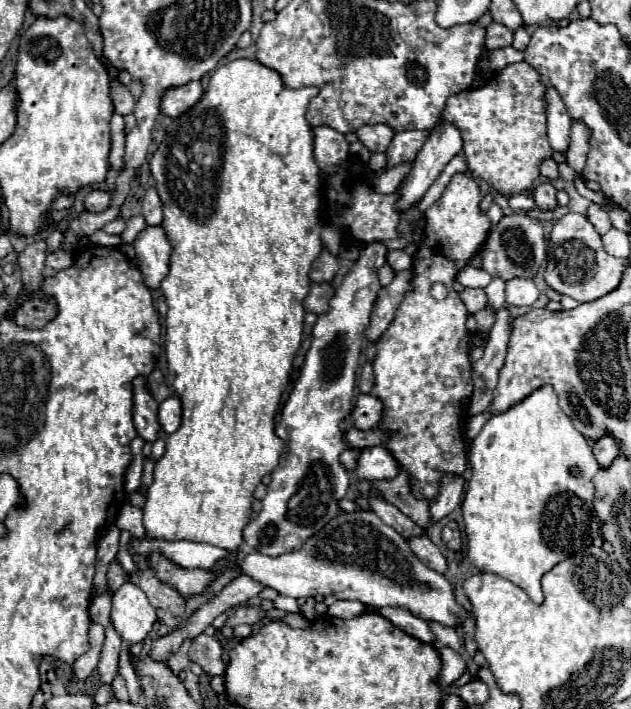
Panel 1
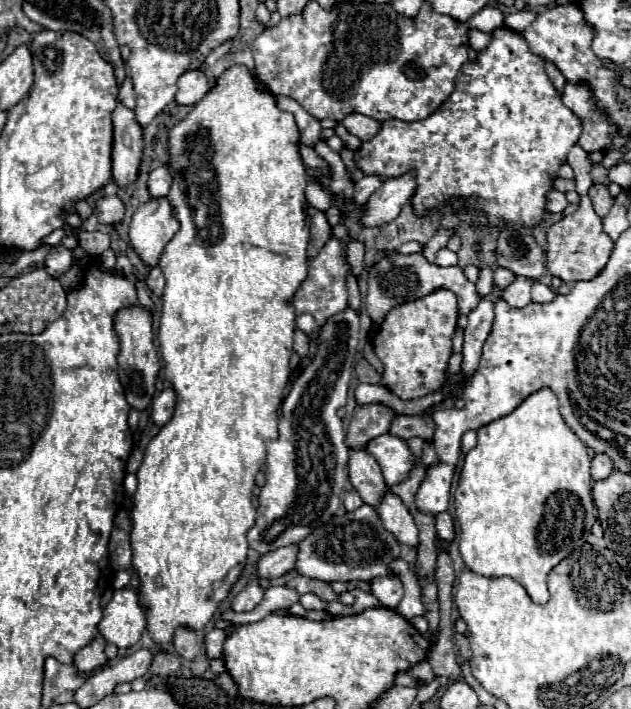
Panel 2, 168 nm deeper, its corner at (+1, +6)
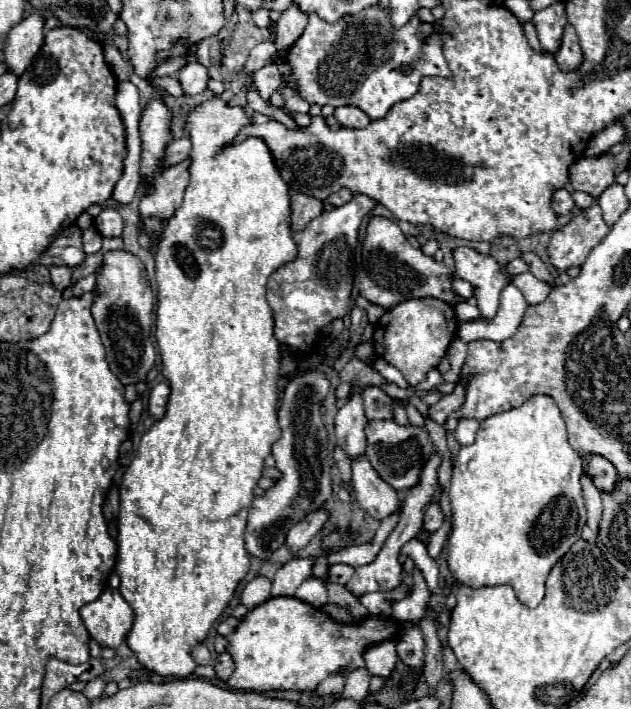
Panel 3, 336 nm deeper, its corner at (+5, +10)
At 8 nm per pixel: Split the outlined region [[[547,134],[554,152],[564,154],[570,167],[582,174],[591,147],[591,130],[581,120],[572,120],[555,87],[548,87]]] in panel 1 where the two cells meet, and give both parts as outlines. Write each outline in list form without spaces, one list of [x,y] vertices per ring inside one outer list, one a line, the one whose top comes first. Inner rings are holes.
[[[548,87],[546,111],[547,134],[554,152],[565,154],[570,144],[572,117],[555,87]]]
[[[573,120],[571,124],[570,144],[564,154],[566,162],[570,167],[582,174],[585,167],[587,156],[591,147],[591,130],[587,124],[581,120]]]

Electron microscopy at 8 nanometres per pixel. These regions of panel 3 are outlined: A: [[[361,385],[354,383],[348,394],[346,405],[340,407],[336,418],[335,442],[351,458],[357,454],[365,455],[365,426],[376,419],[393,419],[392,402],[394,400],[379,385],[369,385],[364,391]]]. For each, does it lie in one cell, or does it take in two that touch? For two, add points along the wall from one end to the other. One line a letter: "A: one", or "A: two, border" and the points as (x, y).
A: two, border (363, 391), (363, 408), (365, 417), (368, 420)

